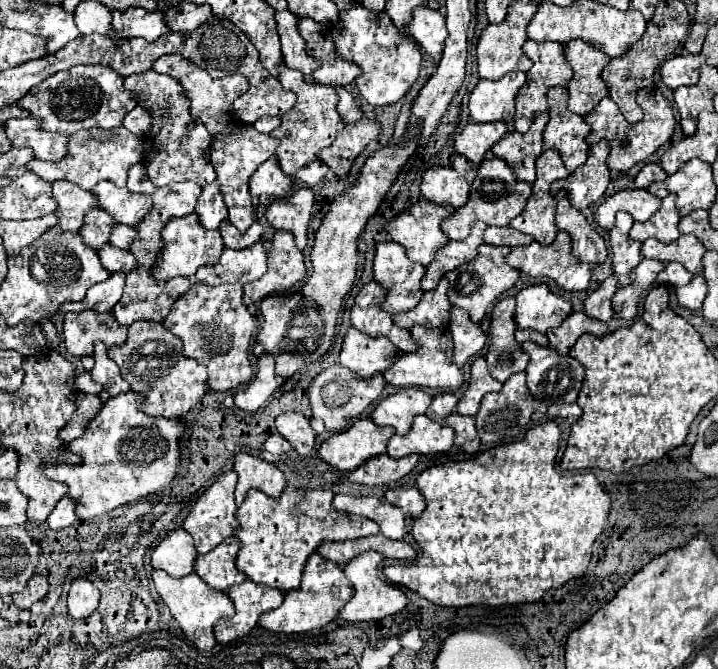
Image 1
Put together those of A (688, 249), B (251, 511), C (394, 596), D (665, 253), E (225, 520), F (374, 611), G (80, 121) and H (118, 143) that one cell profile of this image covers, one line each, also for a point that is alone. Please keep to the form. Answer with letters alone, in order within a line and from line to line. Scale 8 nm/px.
A D
B
C F
E
G
H

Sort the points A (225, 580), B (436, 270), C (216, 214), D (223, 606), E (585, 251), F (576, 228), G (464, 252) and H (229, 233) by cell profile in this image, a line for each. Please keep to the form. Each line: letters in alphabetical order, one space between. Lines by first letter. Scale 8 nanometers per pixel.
A
B G
C
D
E F
H

